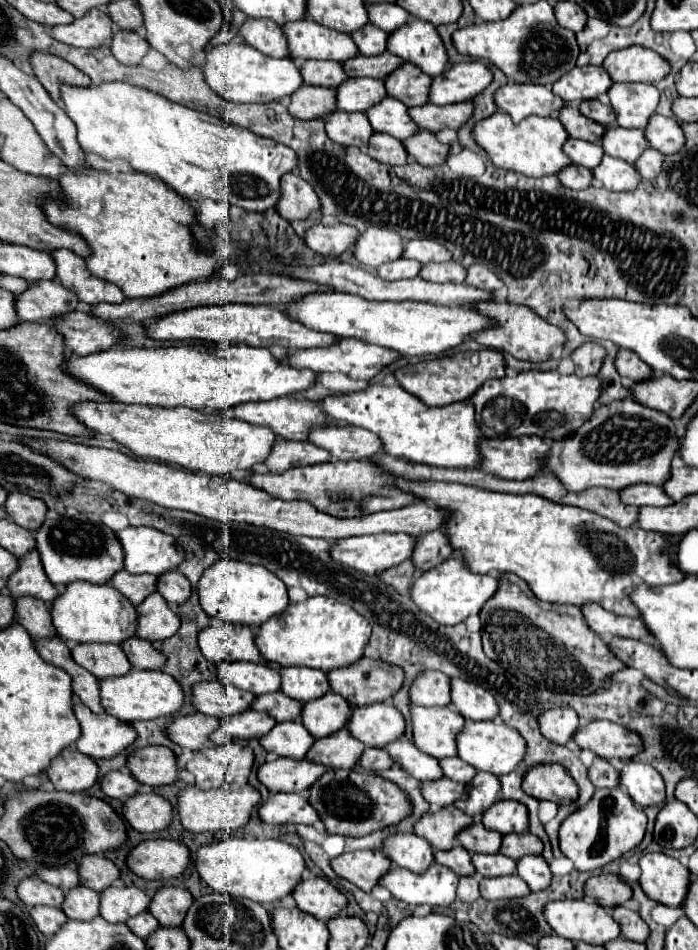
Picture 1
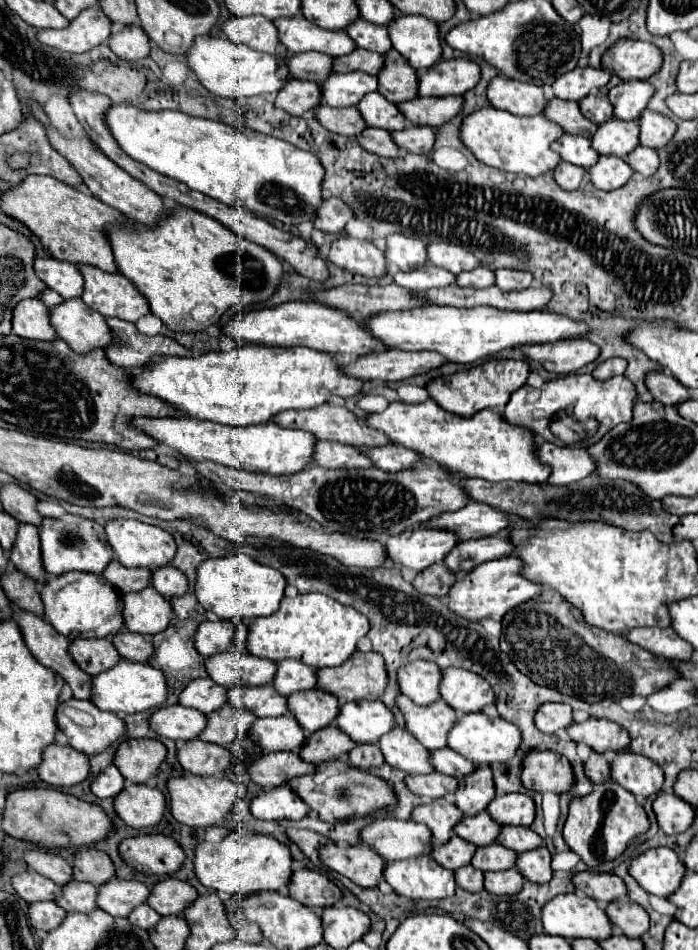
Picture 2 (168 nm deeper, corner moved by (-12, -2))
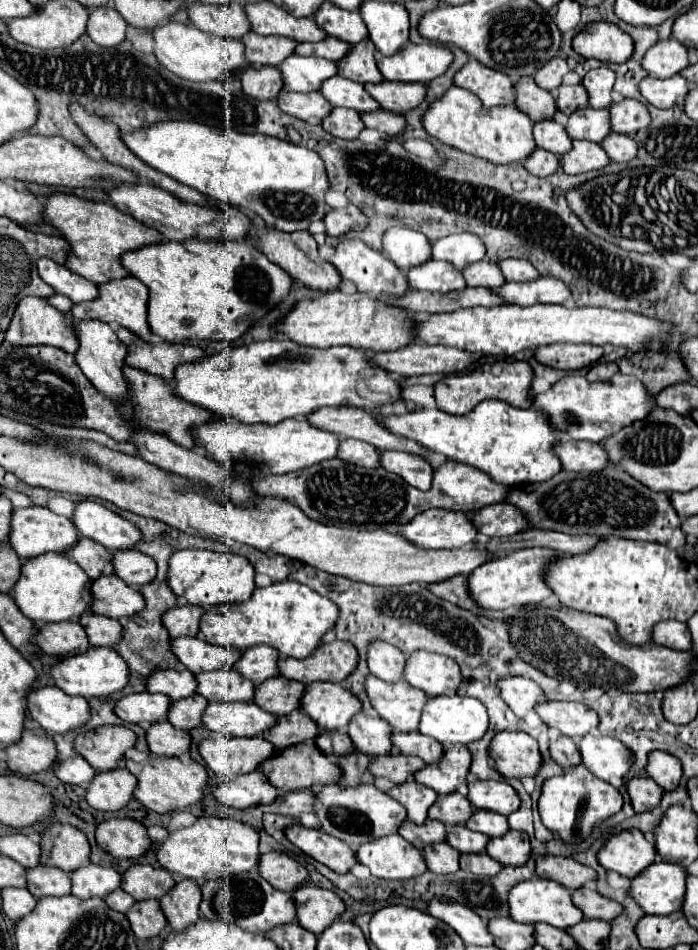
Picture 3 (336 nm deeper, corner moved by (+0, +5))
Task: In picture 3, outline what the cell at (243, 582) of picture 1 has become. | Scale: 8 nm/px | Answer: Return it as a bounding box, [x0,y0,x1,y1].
[169,550,255,606]

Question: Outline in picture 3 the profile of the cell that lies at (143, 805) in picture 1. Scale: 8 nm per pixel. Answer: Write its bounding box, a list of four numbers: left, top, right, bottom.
[87,770,137,812]

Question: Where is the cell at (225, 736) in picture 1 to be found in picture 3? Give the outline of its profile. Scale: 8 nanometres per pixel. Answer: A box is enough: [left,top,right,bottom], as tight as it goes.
[167,694,207,730]

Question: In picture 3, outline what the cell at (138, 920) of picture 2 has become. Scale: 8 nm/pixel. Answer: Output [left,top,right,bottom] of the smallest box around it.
[105,890,135,914]

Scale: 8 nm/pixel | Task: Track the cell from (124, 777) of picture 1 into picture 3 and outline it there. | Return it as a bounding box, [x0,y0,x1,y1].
[55,756,97,786]

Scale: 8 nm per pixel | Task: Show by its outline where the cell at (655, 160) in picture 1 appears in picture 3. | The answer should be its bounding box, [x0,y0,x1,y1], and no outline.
[601,132,637,162]

